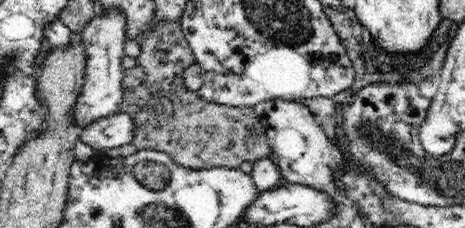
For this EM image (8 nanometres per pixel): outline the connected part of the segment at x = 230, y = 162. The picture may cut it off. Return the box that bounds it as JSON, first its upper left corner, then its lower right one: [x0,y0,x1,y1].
[119,22,272,170]

